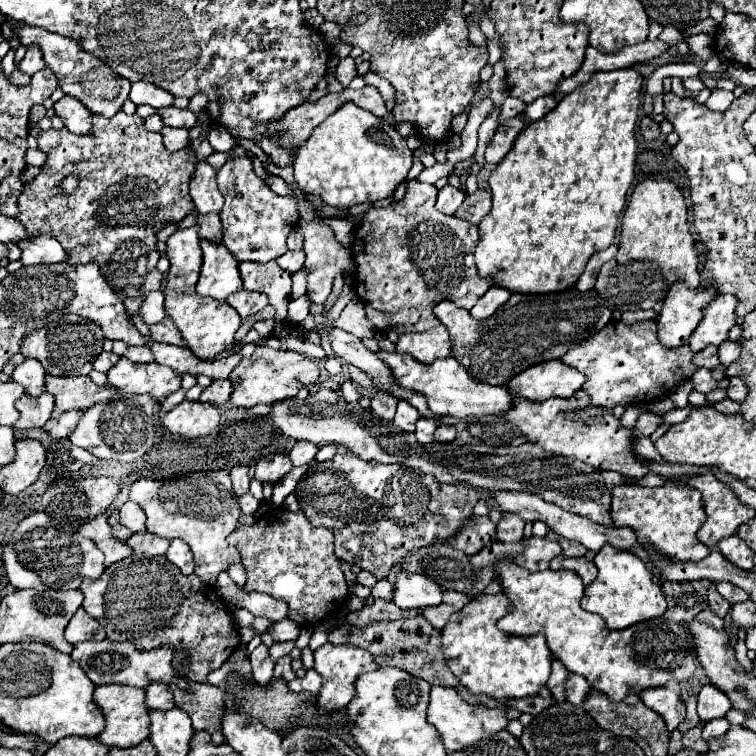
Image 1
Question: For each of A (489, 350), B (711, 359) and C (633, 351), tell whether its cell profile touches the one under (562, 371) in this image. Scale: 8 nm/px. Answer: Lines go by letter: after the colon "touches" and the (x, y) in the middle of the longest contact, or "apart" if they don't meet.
A: touches (531, 366)
B: apart
C: touches (576, 369)

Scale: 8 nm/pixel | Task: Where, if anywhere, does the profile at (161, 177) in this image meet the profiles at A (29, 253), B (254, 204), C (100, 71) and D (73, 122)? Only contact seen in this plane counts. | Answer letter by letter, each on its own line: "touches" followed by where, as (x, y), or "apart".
A: touches (54, 239)
B: apart
C: touches (104, 116)
D: touches (80, 133)

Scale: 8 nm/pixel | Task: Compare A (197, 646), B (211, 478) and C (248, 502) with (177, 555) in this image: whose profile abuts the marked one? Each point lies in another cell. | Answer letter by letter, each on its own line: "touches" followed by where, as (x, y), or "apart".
A: touches (176, 566)
B: touches (188, 547)
C: apart

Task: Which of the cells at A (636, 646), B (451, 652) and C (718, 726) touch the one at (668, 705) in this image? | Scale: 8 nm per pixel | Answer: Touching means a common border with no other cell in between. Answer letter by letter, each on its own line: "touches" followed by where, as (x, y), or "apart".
A: touches (661, 685)
B: apart
C: apart

